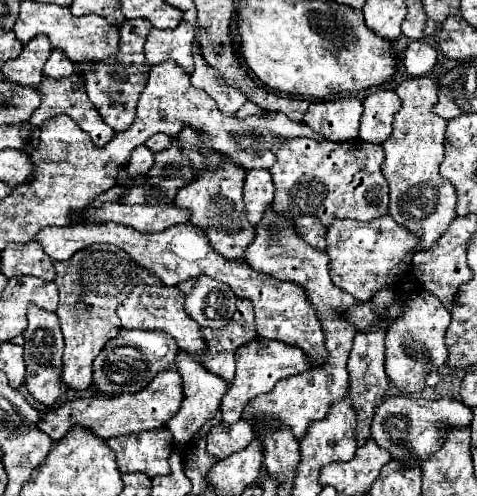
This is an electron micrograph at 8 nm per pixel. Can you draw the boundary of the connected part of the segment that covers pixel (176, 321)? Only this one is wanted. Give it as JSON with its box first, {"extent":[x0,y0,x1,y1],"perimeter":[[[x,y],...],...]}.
{"extent":[117,267,205,357],"perimeter":[[[139,267],[137,271],[139,275],[139,283],[133,287],[131,295],[117,307],[117,315],[121,319],[121,327],[123,329],[151,329],[151,331],[165,331],[169,335],[175,337],[179,349],[187,351],[193,357],[201,357],[205,355],[205,341],[201,337],[201,327],[189,319],[189,315],[185,313],[185,297],[177,287],[167,287],[161,283],[161,279],[157,279],[157,275],[153,275],[151,271],[145,271]]]}

